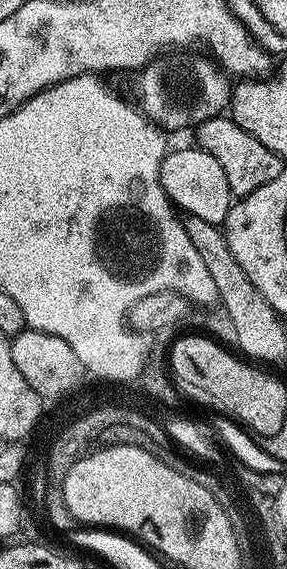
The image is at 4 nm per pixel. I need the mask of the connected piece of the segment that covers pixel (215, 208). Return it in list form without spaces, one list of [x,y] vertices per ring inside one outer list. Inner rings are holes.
[[[200,148],[192,149],[170,149],[166,153],[160,177],[165,195],[178,211],[188,216],[199,216],[199,220],[207,220],[207,224],[221,226],[235,201],[232,192],[227,188],[227,176],[224,175],[219,160],[215,160],[211,152]]]

